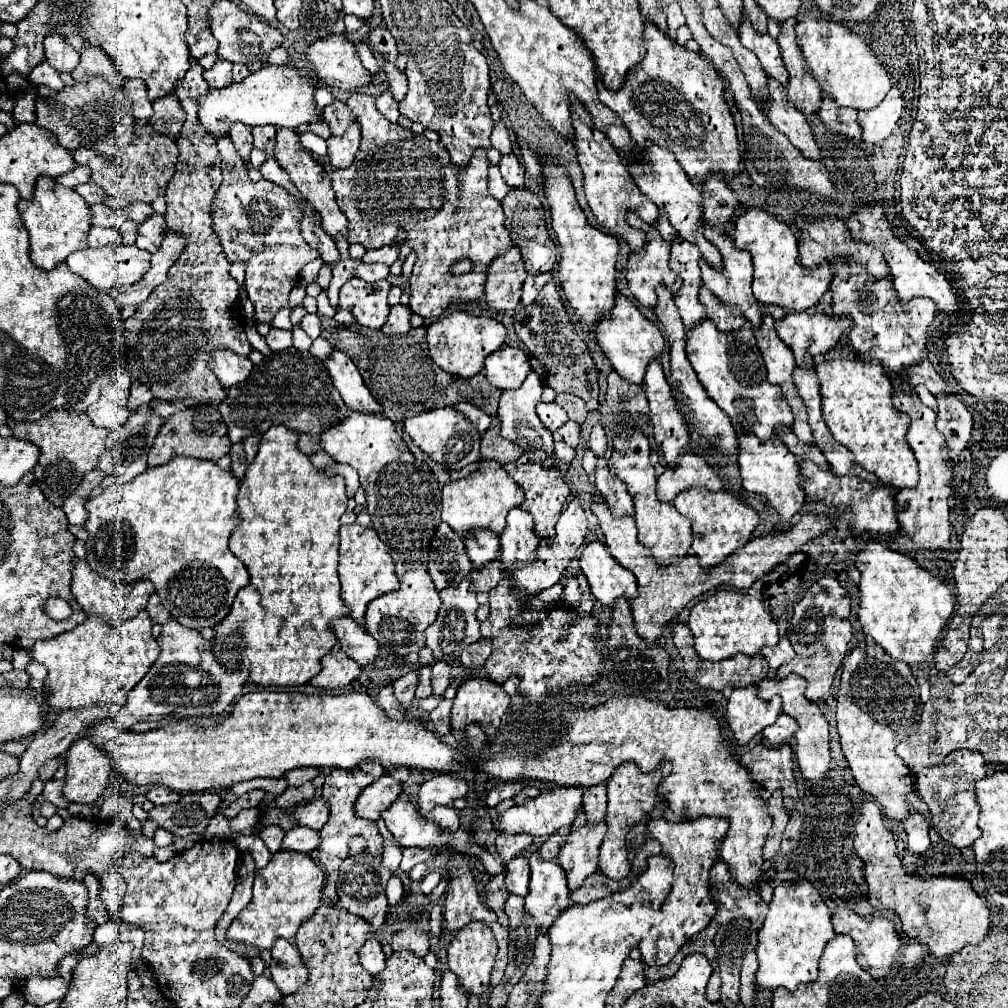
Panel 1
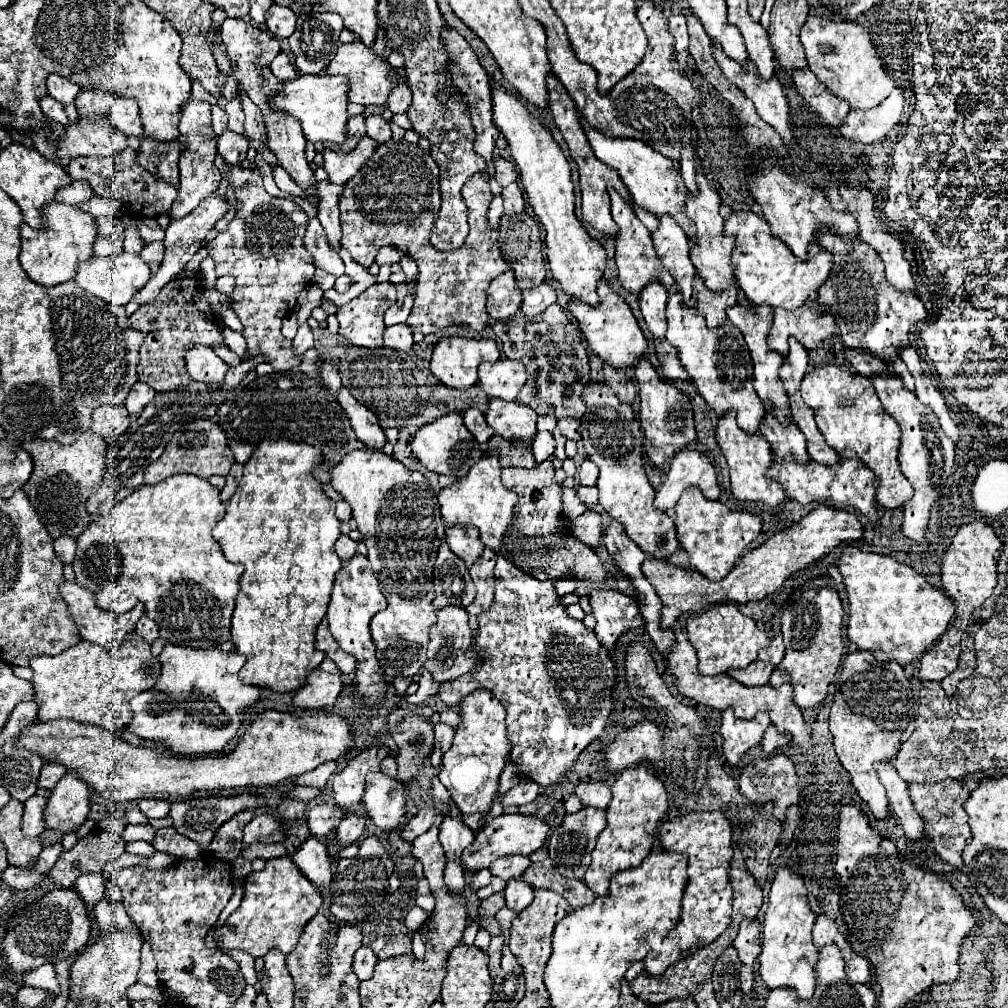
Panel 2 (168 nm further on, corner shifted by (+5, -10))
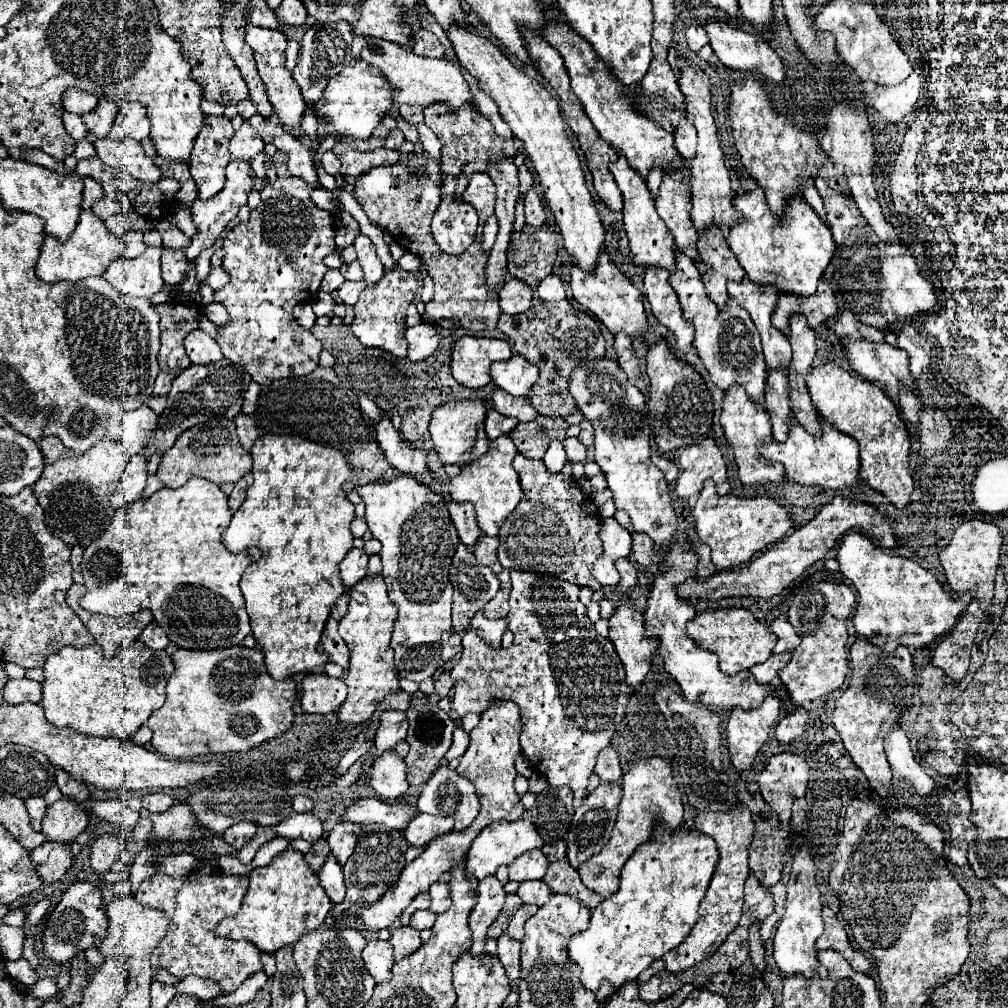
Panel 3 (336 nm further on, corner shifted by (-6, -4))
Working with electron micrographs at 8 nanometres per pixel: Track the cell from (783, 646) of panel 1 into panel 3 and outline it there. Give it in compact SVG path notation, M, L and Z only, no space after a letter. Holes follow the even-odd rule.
M779 616L777 620L773 620L771 630L777 634L777 644L775 644L775 648L773 648L775 654L791 652L795 646L799 646L799 636L797 636L797 632L793 630L793 626L787 622L785 616Z

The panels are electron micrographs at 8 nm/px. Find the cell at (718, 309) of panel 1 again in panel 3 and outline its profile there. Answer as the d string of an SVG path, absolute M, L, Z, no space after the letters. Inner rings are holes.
M719 228L707 230L699 244L699 256L705 264L703 284L707 288L707 296L711 302L715 302L719 308L723 308L729 300L727 294L727 282L743 282L745 272L735 260L735 254L731 248L727 248L727 240Z

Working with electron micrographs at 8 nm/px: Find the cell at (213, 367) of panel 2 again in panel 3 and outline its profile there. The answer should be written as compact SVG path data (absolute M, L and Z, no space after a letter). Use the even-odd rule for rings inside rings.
M193 330L191 336L185 338L185 350L193 364L213 364L223 360L219 344L201 330Z

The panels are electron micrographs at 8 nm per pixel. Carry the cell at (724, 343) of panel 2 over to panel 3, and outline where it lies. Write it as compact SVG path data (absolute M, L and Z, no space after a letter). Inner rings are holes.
M675 250L677 270L671 274L669 282L675 288L679 296L679 304L683 310L683 318L693 324L695 328L695 350L703 362L703 366L709 370L709 376L713 384L719 390L727 390L731 384L739 384L747 390L749 398L757 404L763 402L765 382L767 382L767 366L761 352L761 340L755 324L749 320L749 314L735 304L733 300L727 302L723 310L719 310L705 294L705 286L701 282L701 276L693 264L691 258L683 256L679 250Z

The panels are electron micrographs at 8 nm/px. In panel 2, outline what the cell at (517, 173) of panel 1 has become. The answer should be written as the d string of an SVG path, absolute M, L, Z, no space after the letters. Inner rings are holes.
M516 182L512 186L508 186L508 188L504 188L502 198L504 198L504 214L510 216L510 214L524 212L524 196L522 196Z

